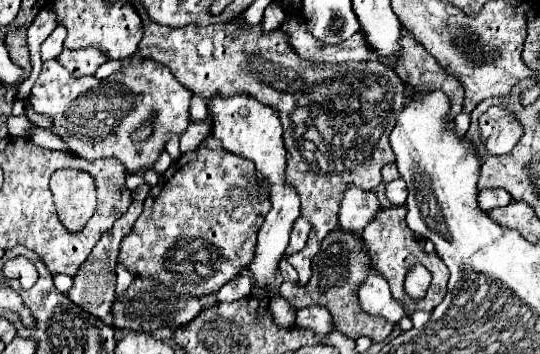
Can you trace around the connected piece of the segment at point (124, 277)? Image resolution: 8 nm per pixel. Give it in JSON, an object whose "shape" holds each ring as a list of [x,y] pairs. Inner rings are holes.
{"shape":[[[118,266],[118,270],[116,270],[116,272],[118,272],[118,284],[116,284],[116,296],[122,296],[122,294],[124,294],[126,290],[128,290],[128,286],[132,284],[132,280],[134,280],[134,278],[132,278],[132,276],[128,274],[128,270],[124,270],[124,268],[120,268],[120,266]]]}

